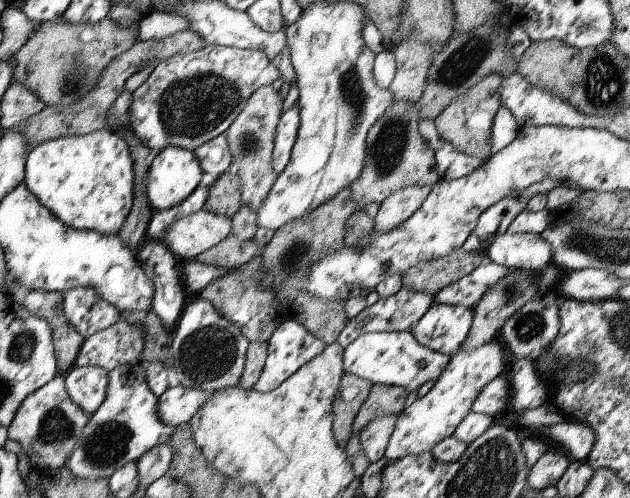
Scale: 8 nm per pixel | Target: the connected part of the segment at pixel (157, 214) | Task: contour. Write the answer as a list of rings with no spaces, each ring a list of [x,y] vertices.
[[[207,178],[202,184],[198,185],[198,188],[178,206],[169,208],[166,210],[154,211],[153,218],[148,223],[146,229],[145,242],[141,246],[141,249],[137,252],[137,263],[142,268],[142,272],[150,278],[152,284],[154,284],[154,298],[152,298],[152,316],[162,321],[164,328],[172,334],[178,326],[178,320],[182,316],[182,311],[186,305],[184,298],[184,292],[182,292],[182,286],[180,285],[180,274],[176,270],[176,258],[174,254],[170,253],[168,246],[164,244],[164,236],[166,236],[166,228],[178,220],[178,218],[184,218],[190,216],[194,212],[200,212],[208,200],[208,190],[210,190],[211,178]]]

